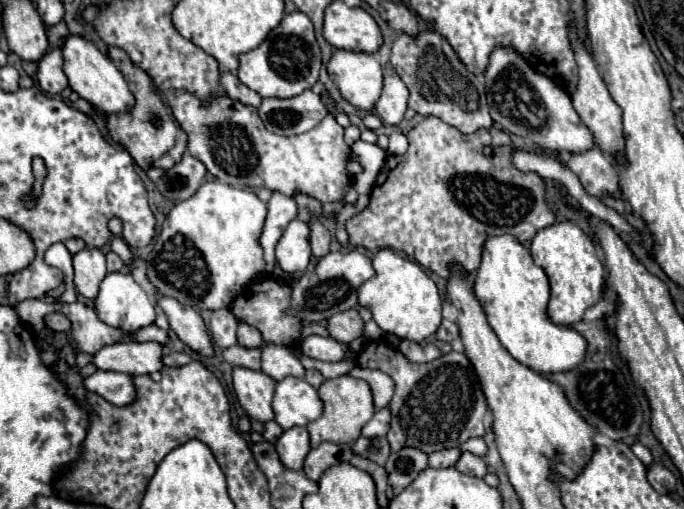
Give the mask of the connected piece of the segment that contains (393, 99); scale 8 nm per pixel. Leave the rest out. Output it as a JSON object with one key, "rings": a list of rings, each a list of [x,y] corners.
{"rings":[[[398,75],[384,77],[382,95],[374,107],[374,113],[384,125],[400,125],[408,107],[408,89]]]}

